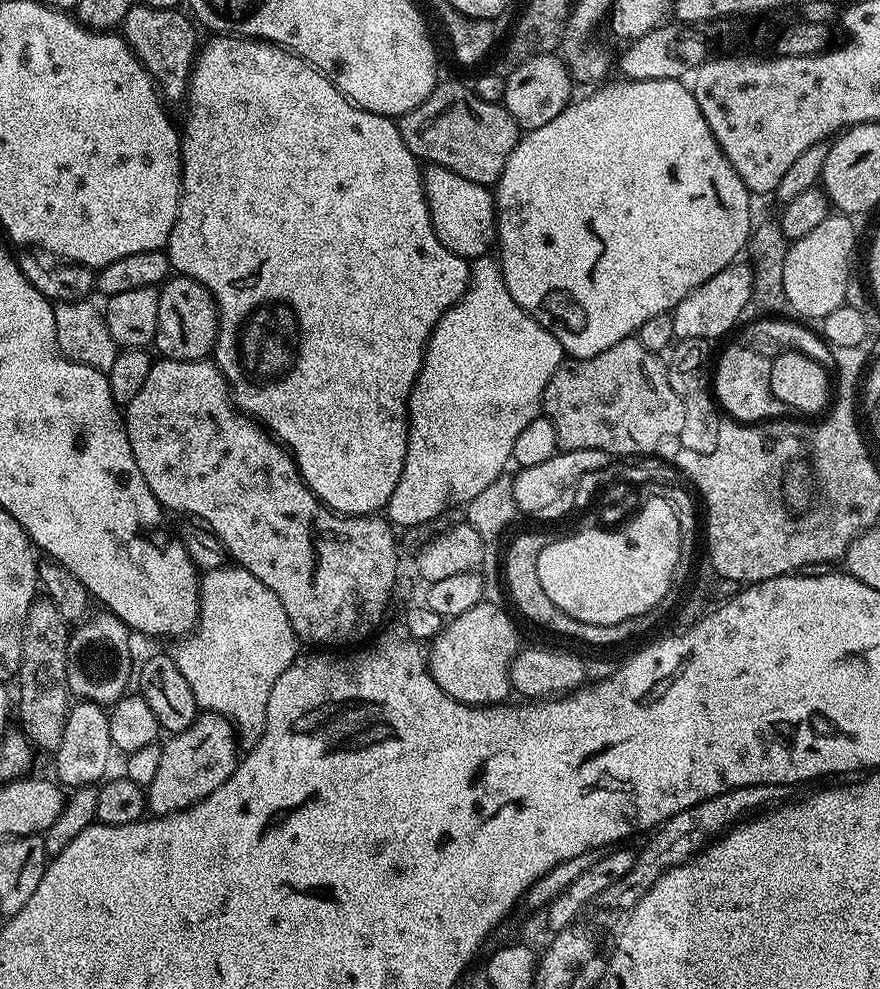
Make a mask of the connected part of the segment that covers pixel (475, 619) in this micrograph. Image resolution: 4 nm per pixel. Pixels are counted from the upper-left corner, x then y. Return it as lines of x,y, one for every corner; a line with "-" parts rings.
488,603
470,606
466,614
451,617
426,652
426,667
434,682
450,698
474,708
503,704
509,699
512,683
508,671
522,644
515,622
508,617
509,609

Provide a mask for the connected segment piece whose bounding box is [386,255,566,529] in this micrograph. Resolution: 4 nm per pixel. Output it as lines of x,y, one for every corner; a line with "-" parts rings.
491,255
478,256
471,261
468,269
468,289
462,294
462,298
446,314
442,314
440,321
434,326
434,330
428,339
428,345
424,347
424,361
420,367
420,373
416,379
416,385
412,387
412,393
408,399
408,445
406,446
406,462
402,466
402,474
398,478
398,486
394,486
394,494
390,494
390,502
386,509
386,516
397,529
400,528
420,528
423,524
428,524
431,520
439,518
443,512
448,512
451,508
467,506
472,499
478,497
486,486
496,479
503,477
506,470
504,467
512,460
514,441
518,434
522,434
522,429
530,426
536,416
541,415
544,403
544,391
550,382
550,378
560,369
560,365
565,363
566,353
564,347
537,322
533,316
522,310
514,298
510,298
510,290
506,290
506,278
500,269
499,259

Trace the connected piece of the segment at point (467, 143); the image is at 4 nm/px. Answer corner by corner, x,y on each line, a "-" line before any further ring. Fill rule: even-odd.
448,80
445,84
444,81
437,83
436,89
428,95
426,102
422,102
422,106
410,110
405,116
399,117
398,123
402,142
406,142
406,146
417,160
445,168
462,178
470,178
470,182
478,182
485,186
495,185
496,179
506,166
506,158
510,158
522,135
522,130
516,125
511,114
504,109
503,103
486,102
478,98
469,85
467,88
456,80

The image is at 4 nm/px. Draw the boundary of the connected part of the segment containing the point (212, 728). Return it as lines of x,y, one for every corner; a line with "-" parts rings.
201,711
196,717
196,721
181,732
169,735
168,741
163,741
161,757
159,759
158,770
155,771
154,780
146,787
146,808
152,816
165,816
171,812
180,812
183,808
194,806
199,800
204,800
218,786
230,778
230,774
235,770
238,763
238,733
233,721
220,716
217,712

